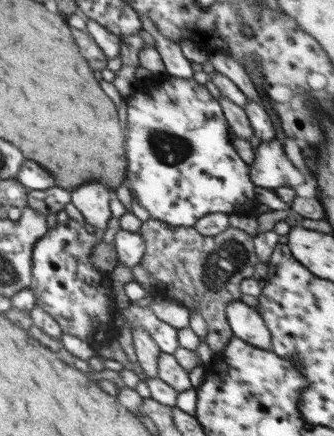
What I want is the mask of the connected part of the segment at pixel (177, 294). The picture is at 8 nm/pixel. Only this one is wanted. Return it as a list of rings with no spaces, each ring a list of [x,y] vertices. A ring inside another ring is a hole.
[[[156,218],[143,222],[138,234],[145,241],[145,254],[141,265],[155,278],[156,289],[164,289],[167,297],[184,305],[190,313],[198,313],[208,327],[207,335],[201,338],[201,342],[205,342],[216,352],[223,351],[233,337],[233,330],[225,315],[226,307],[229,303],[241,301],[241,282],[252,277],[256,271],[256,264],[259,262],[253,243],[254,236],[230,225],[217,236],[203,236],[193,227],[171,226],[166,221]]]

